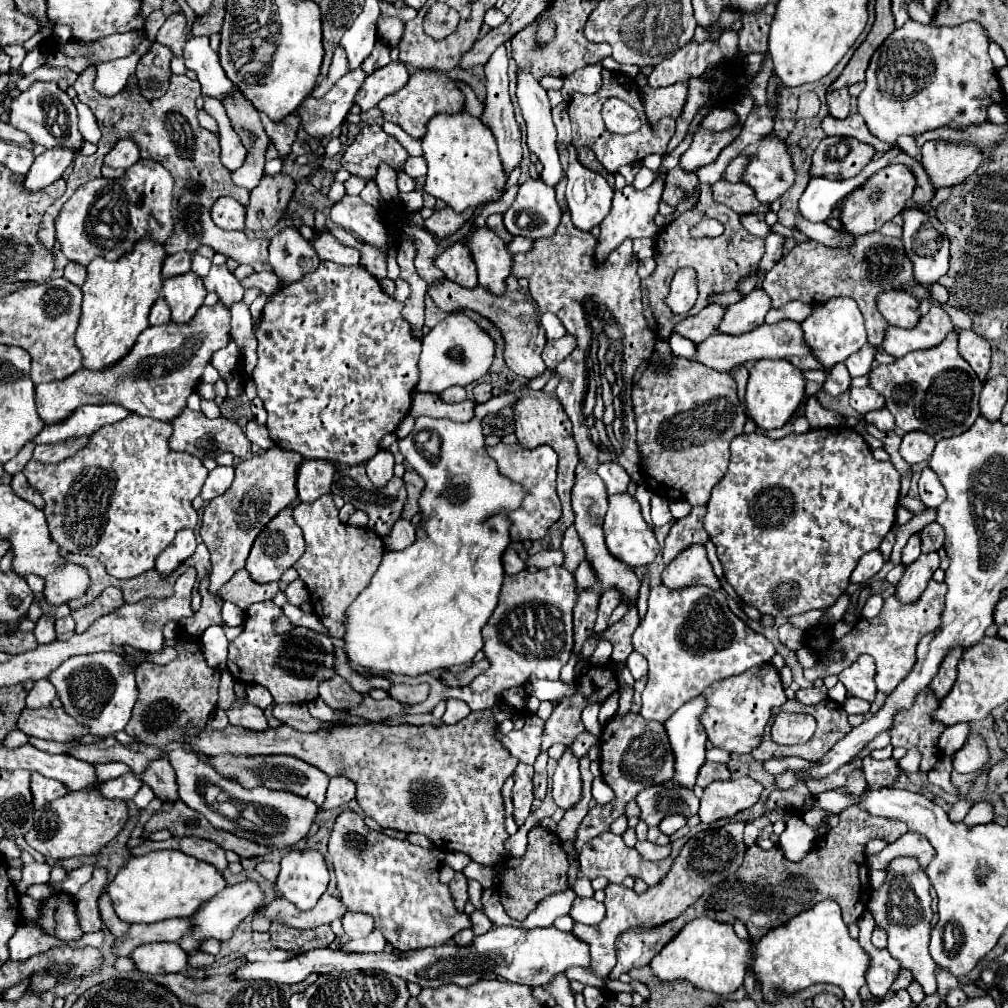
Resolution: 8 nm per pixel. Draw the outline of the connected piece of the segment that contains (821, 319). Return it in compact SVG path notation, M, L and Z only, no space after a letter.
M834 297L830 301L824 301L822 305L814 305L812 315L802 323L802 329L804 329L804 339L812 347L814 357L826 369L830 369L832 365L836 365L840 361L846 361L864 343L868 343L866 325L864 325L862 313L858 309L858 303L848 297Z

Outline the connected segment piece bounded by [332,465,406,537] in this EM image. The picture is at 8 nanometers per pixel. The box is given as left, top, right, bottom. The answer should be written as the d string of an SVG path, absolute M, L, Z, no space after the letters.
M356 465L356 467L340 467L340 471L334 477L332 483L332 493L342 495L346 503L352 503L356 509L362 509L368 513L370 521L368 521L368 529L376 531L380 537L388 535L392 525L400 519L404 503L406 503L406 487L404 481L400 481L398 477L392 477L392 481L384 487L384 489L374 489L370 485L370 479L366 475L366 467L364 465Z

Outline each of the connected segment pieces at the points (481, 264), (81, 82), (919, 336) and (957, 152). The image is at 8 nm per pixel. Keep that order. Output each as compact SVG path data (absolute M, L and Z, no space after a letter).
M484 227L468 235L468 247L478 267L480 285L494 295L504 295L506 279L512 275L514 263L514 255L508 251L506 243Z
M84 71L78 75L73 88L76 91L76 97L82 103L86 103L98 117L102 139L98 143L98 151L94 155L90 155L90 157L80 155L80 153L76 155L74 169L68 177L66 193L46 210L40 223L40 231L38 231L38 238L46 249L52 251L54 247L54 220L70 195L82 183L86 183L94 177L100 177L100 167L102 167L104 155L114 147L114 143L118 139L132 137L138 143L142 157L152 157L152 159L160 161L174 177L174 233L166 239L166 245L164 245L168 255L176 253L176 251L196 251L198 247L208 245L216 253L222 253L238 263L252 265L256 271L270 271L268 239L246 239L244 231L222 231L210 219L210 209L218 197L222 197L222 195L236 197L238 195L240 199L248 199L250 191L232 183L230 171L220 161L220 137L198 125L198 119L196 119L198 109L194 105L196 97L200 97L200 93L202 93L198 81L192 81L186 75L176 75L176 77L172 77L170 87L164 97L148 101L146 97L142 97L138 85L128 85L118 95L104 97L102 93L98 93L94 89L92 84L94 79L96 79L96 71Z
M930 307L930 311L924 317L920 317L914 329L890 325L878 349L884 349L892 357L902 357L912 351L930 349L938 345L950 333L950 329L954 329L950 317L940 307Z
M928 141L922 145L924 169L930 175L934 189L958 185L972 175L982 163L982 149L958 145L954 141Z

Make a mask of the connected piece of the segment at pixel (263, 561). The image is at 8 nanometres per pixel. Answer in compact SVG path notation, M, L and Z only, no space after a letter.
M290 505L290 509L282 509L282 513L278 513L278 517L274 517L274 521L270 521L270 525L266 525L266 531L262 531L252 545L252 551L246 559L246 569L256 583L278 581L280 575L288 567L292 567L298 561L298 557L302 557L302 549L304 549L302 529L298 529L298 525L294 525L294 517L290 517L292 509L294 509L292 505Z

